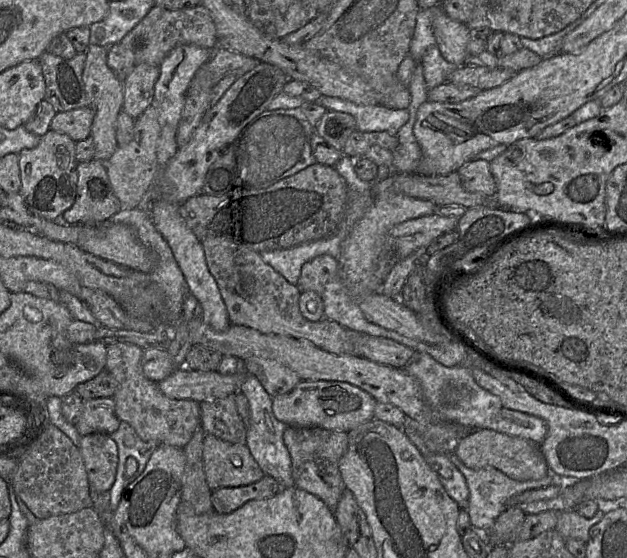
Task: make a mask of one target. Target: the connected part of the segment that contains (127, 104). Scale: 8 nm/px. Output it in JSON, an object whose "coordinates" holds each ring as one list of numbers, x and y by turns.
{"coordinates":[[135,64,131,73,123,80,123,110,137,119,153,100,154,85,159,68,149,64]]}

